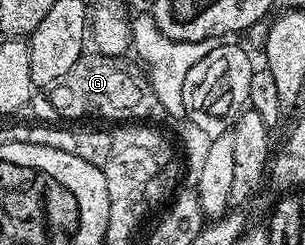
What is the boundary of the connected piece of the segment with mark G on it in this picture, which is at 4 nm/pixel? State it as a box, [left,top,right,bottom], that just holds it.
[46,55,157,123]

